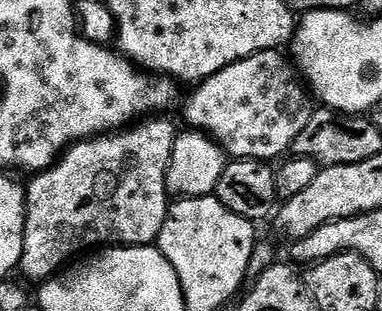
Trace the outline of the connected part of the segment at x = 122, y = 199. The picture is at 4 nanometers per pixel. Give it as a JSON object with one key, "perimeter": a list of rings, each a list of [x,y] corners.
{"perimeter":[[[151,117],[122,131],[73,143],[60,155],[58,163],[46,171],[38,172],[32,178],[35,180],[26,184],[27,216],[23,256],[19,258],[24,280],[46,281],[51,276],[58,275],[76,258],[74,255],[78,251],[104,247],[149,247],[158,240],[169,206],[167,170],[169,157],[173,157],[177,127],[171,123],[158,123],[157,120],[158,118]]]}

